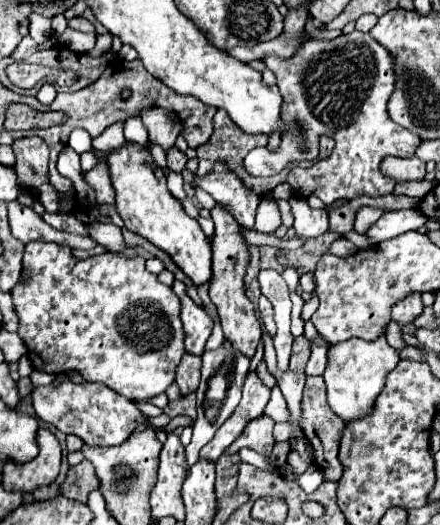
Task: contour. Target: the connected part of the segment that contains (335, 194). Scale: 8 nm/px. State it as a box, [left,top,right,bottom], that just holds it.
[265,31,421,205]

